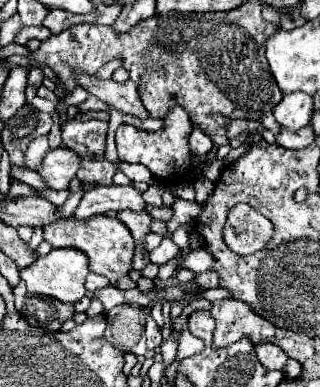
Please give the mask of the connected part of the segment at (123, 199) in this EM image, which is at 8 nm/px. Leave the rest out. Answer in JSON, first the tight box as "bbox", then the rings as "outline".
{"bbox":[73,185,145,219],"outline":[[[111,185],[111,187],[91,187],[81,197],[81,203],[73,211],[77,219],[87,219],[93,215],[103,215],[107,211],[143,211],[145,201],[133,185]]]}

